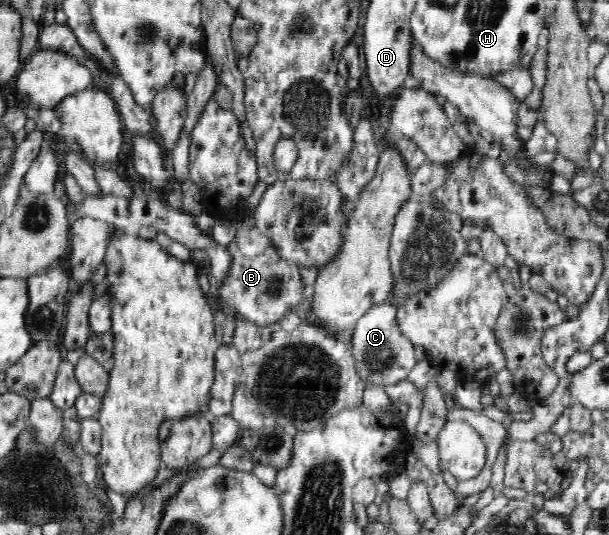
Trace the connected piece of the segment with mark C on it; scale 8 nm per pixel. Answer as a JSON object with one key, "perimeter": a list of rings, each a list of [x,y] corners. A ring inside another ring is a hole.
{"perimeter":[[[389,298],[382,305],[371,307],[359,319],[353,337],[351,337],[351,350],[349,349],[353,369],[361,378],[363,385],[371,384],[384,389],[385,386],[395,385],[409,378],[413,367],[418,363],[415,359],[415,347],[405,337],[403,330],[399,328],[397,311],[399,304],[395,304]]]}

